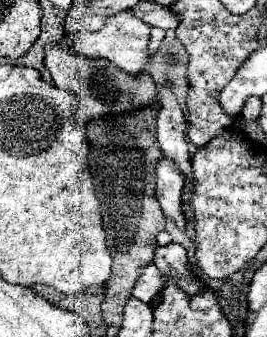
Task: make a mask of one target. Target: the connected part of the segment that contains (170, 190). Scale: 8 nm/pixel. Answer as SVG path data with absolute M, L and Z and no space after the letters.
M162 159L156 169L156 197L160 201L160 207L164 215L182 231L186 233L188 221L184 215L184 201L180 199L184 191L184 177L176 173L176 167L172 161Z

